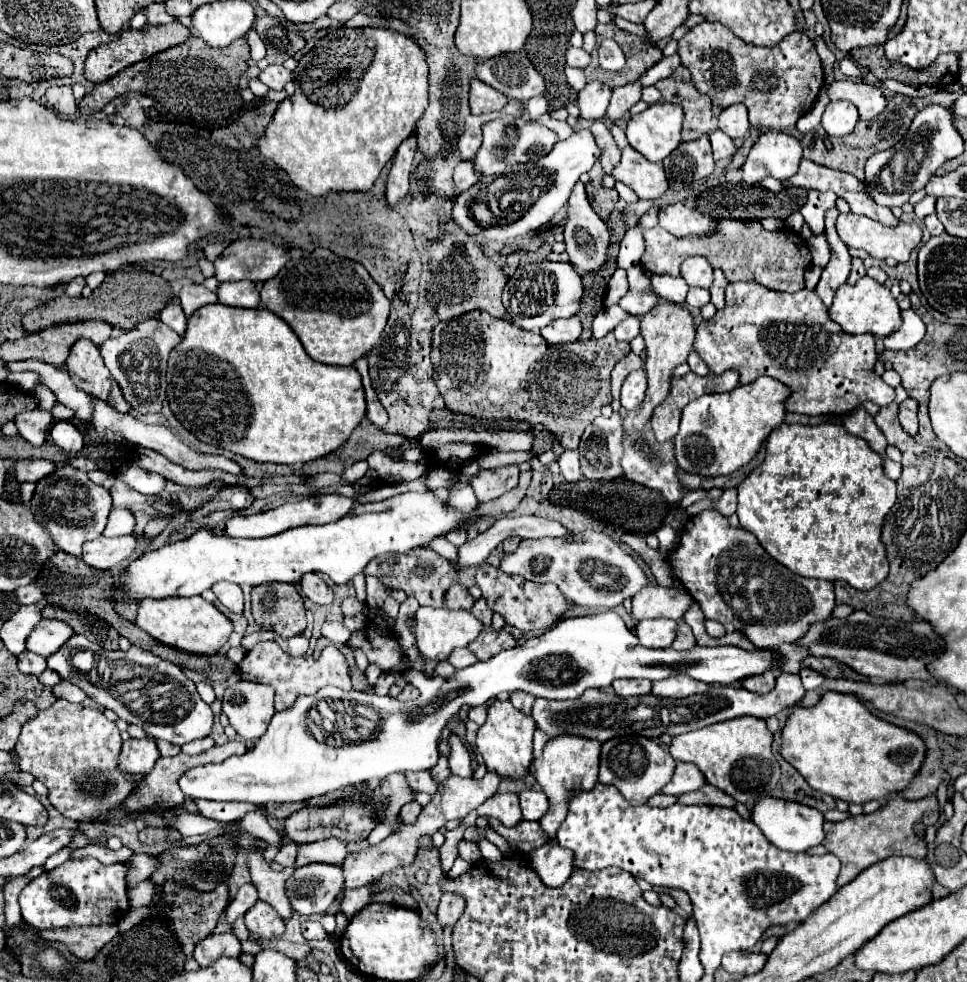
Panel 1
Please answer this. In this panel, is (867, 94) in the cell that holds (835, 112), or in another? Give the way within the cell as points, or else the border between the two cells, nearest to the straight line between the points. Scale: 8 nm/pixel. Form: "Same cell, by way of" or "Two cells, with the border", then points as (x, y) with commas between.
Two cells, with the border (831, 102), (843, 100), (852, 102), (855, 105), (855, 108), (858, 110), (859, 120)

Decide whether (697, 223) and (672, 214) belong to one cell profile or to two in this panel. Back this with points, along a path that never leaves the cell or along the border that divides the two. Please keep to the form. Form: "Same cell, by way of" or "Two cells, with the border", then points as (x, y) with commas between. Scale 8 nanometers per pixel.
Same cell, by way of (685, 224)

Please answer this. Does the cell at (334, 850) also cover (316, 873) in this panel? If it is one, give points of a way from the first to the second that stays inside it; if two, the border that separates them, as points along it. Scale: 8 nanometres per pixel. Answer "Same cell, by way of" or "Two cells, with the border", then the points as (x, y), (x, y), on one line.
Two cells, with the border (295, 867), (304, 867), (304, 865), (311, 865), (312, 863), (329, 863), (332, 865), (341, 866)

